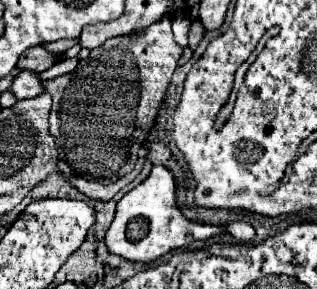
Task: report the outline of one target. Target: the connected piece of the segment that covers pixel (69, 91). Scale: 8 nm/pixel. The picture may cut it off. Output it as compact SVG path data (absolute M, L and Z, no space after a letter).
M164 16L156 24L140 28L130 36L106 40L100 48L94 48L86 60L80 60L72 72L44 82L44 90L52 96L50 134L56 140L60 160L64 160L76 176L110 184L134 170L140 148L144 146L144 140L148 138L148 132L154 126L156 114L164 102L180 54L182 48L172 36L172 18Z

